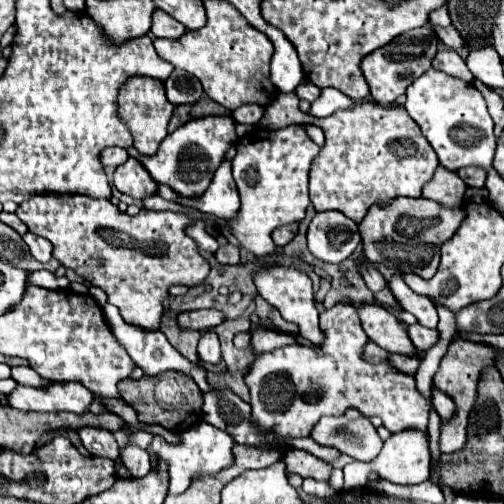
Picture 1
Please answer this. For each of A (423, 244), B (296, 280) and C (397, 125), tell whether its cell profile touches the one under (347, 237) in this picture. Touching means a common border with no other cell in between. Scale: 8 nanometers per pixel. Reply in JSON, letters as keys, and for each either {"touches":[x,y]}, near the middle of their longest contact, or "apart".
{"A":{"touches":[359,235]},"B":"apart","C":{"touches":[340,212]}}

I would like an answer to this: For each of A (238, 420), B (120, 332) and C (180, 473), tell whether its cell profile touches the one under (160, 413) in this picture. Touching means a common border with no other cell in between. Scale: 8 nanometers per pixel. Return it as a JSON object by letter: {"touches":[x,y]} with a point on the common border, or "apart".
{"A":{"touches":[202,405]},"B":{"touches":[180,372]},"C":{"touches":[189,426]}}

